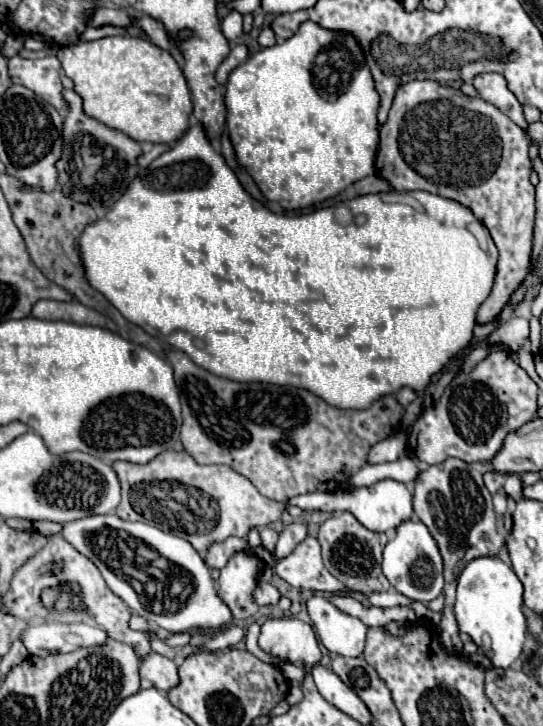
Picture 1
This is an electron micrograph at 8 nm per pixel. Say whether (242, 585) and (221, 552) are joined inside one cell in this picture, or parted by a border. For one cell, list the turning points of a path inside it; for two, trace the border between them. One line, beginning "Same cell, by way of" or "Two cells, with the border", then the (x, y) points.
Two cells, with the border (220, 571), (228, 564), (228, 561), (231, 560), (233, 556), (236, 556), (236, 553), (250, 551)

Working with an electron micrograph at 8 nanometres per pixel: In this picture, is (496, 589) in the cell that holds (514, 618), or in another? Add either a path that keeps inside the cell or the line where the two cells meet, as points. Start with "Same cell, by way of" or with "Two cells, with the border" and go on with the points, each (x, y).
Same cell, by way of (506, 604)

